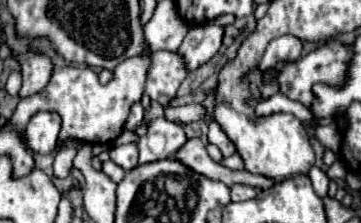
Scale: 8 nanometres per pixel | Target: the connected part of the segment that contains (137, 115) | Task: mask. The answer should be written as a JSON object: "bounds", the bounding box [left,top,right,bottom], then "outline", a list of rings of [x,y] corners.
{"bounds":[126,102,144,132],"outline":[[[138,102],[138,104],[134,104],[134,108],[132,108],[132,114],[130,114],[130,118],[128,118],[128,126],[126,126],[126,130],[134,132],[136,126],[138,126],[142,120],[144,120],[144,108],[142,108],[140,102]]]}

